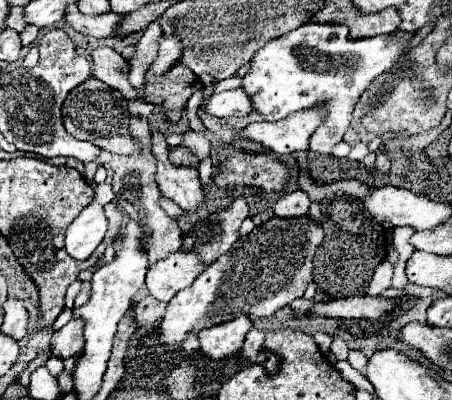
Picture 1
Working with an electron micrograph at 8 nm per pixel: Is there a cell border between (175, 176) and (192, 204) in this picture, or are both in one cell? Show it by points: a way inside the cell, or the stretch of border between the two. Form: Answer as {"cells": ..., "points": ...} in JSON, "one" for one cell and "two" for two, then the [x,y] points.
{"cells":"one","points":[[189,193]]}

